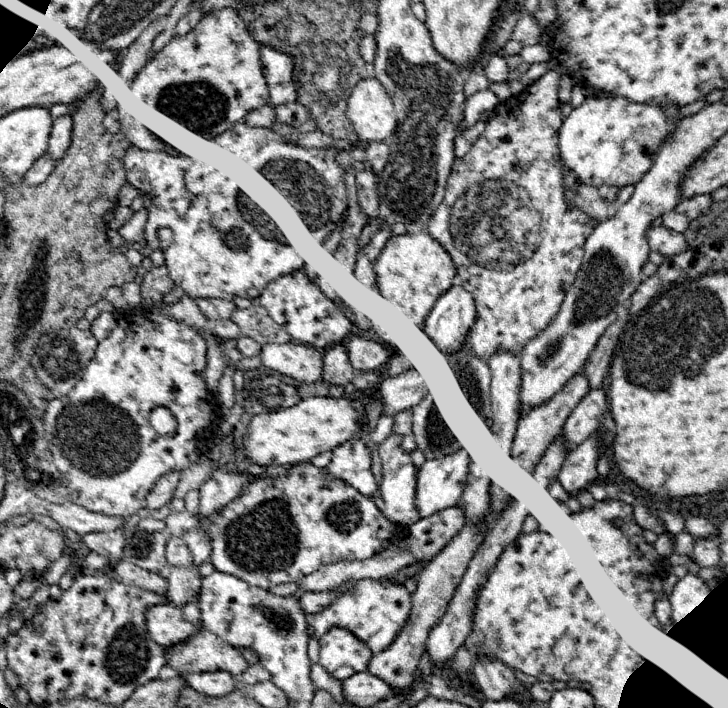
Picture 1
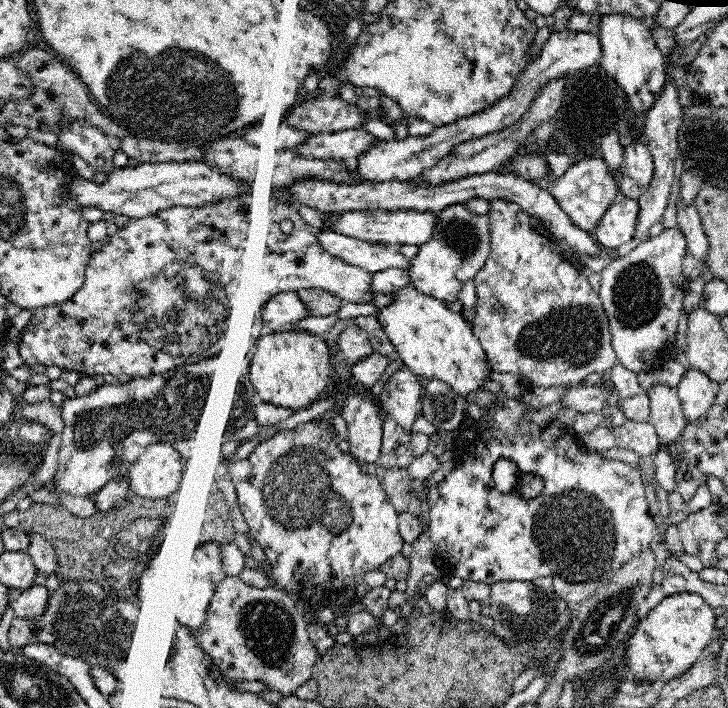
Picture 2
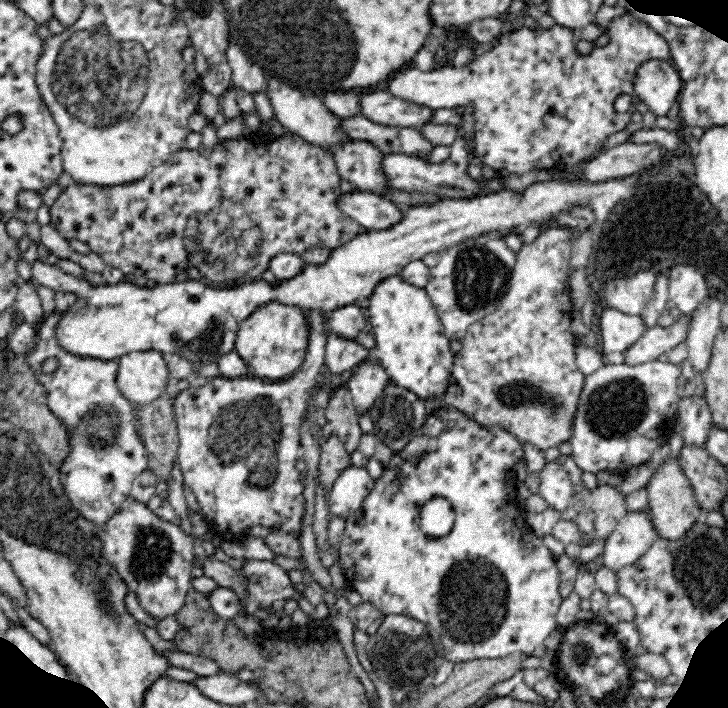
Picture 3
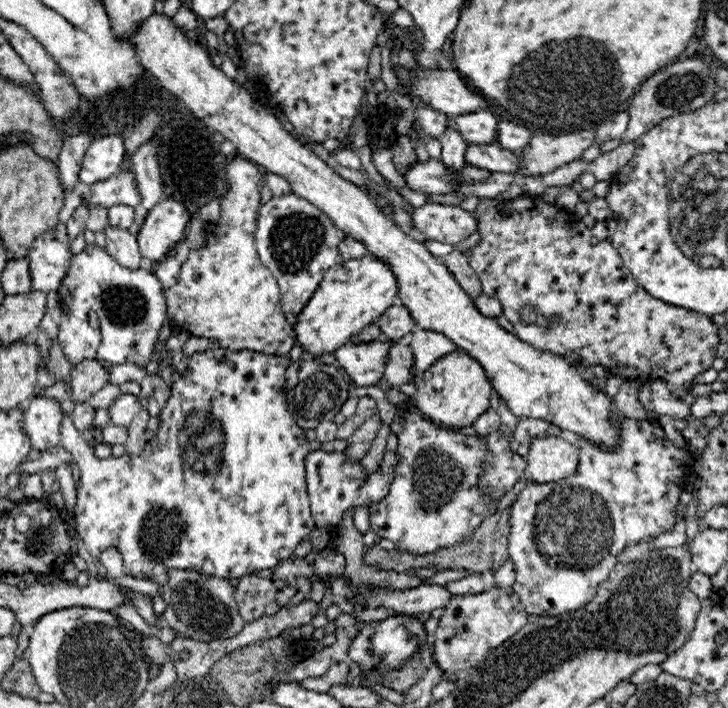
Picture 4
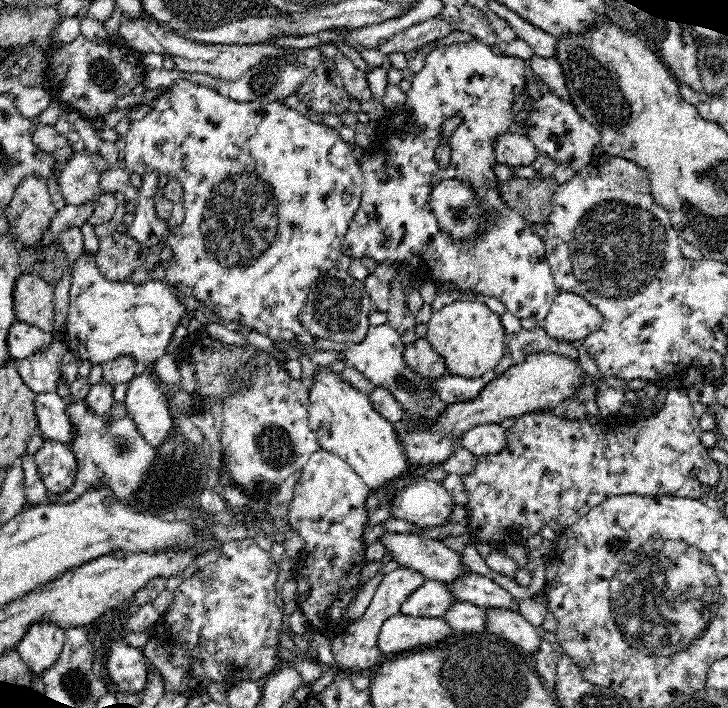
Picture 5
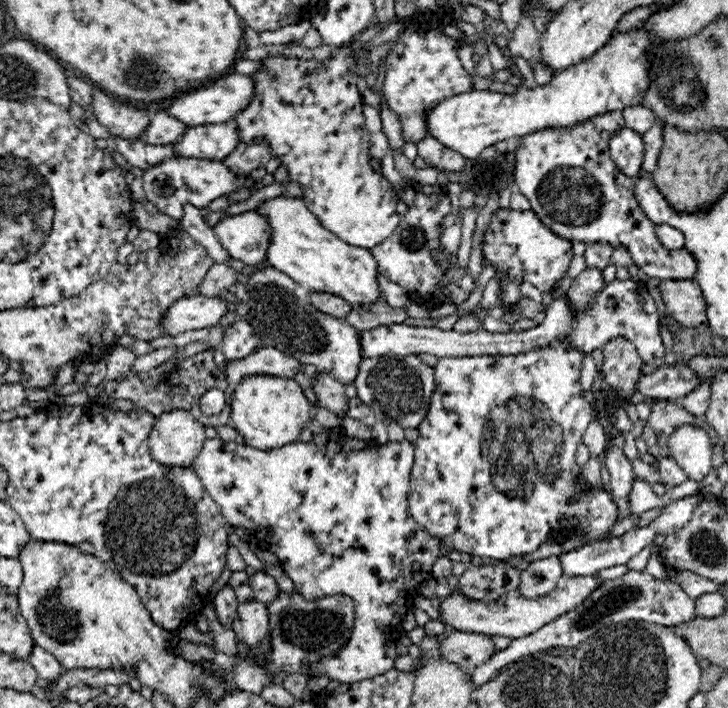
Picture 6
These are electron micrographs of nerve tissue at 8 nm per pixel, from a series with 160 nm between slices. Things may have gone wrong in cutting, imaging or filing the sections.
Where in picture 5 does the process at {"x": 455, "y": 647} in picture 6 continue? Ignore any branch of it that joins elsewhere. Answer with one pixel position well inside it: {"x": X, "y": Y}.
{"x": 425, "y": 32}

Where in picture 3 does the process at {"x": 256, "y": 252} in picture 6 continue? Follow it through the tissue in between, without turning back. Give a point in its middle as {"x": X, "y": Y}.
{"x": 366, "y": 209}

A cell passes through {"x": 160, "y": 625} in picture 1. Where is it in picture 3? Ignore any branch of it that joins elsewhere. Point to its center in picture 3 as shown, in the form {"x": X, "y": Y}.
{"x": 636, "y": 533}

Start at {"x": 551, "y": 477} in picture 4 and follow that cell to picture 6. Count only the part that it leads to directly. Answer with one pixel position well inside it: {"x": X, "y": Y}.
{"x": 177, "y": 437}

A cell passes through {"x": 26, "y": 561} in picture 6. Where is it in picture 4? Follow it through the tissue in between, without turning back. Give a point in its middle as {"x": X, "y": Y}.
{"x": 538, "y": 683}

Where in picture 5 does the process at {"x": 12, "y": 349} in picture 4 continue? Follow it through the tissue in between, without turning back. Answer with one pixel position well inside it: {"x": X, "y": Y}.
{"x": 30, "y": 210}

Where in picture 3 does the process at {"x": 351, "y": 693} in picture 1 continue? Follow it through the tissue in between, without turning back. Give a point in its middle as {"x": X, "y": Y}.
{"x": 687, "y": 288}

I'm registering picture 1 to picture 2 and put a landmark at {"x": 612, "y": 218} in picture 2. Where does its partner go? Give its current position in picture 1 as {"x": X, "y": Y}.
{"x": 352, "y": 633}

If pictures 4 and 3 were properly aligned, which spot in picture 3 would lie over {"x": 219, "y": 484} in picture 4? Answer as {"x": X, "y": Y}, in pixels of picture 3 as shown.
{"x": 441, "y": 532}

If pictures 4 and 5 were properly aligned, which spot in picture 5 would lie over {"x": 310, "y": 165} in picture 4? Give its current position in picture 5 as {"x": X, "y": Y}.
{"x": 258, "y": 519}

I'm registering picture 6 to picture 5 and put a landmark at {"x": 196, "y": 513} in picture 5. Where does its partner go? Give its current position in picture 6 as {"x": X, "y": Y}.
{"x": 478, "y": 153}

